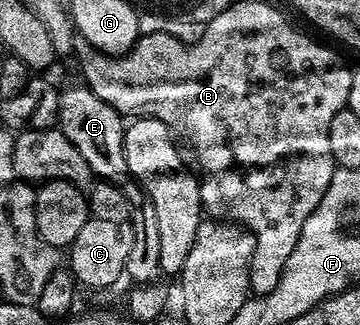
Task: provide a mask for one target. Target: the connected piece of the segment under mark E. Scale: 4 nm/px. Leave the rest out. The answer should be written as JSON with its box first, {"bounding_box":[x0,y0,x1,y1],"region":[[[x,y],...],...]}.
{"bounding_box":[57,83,160,287],"region":[[[84,83],[77,84],[59,92],[57,128],[61,129],[68,143],[72,143],[72,147],[76,147],[76,151],[80,151],[84,159],[88,159],[88,167],[95,178],[117,185],[126,193],[134,226],[134,238],[132,252],[128,254],[125,276],[145,287],[157,282],[160,277],[160,230],[156,224],[156,207],[152,207],[149,197],[128,171],[128,159],[124,159],[126,125],[123,114],[108,107],[108,103],[104,103],[104,99],[97,97]]]}

